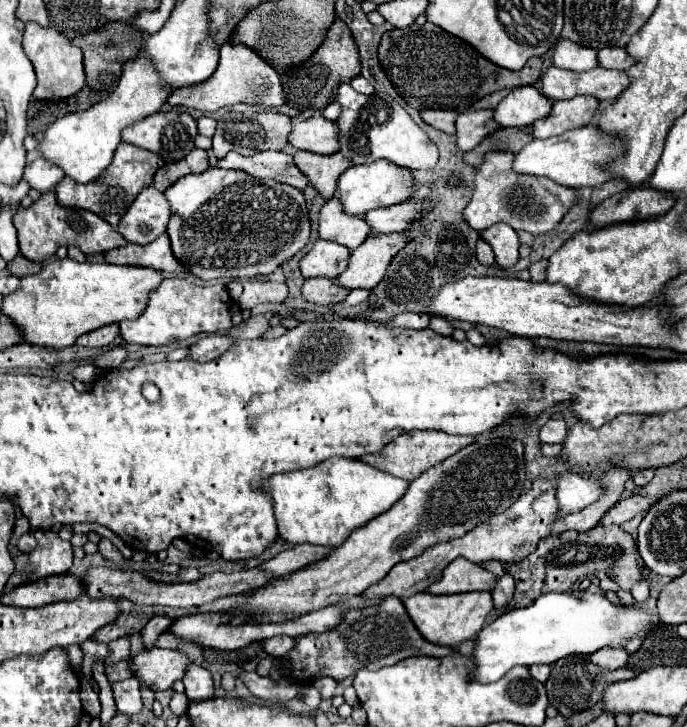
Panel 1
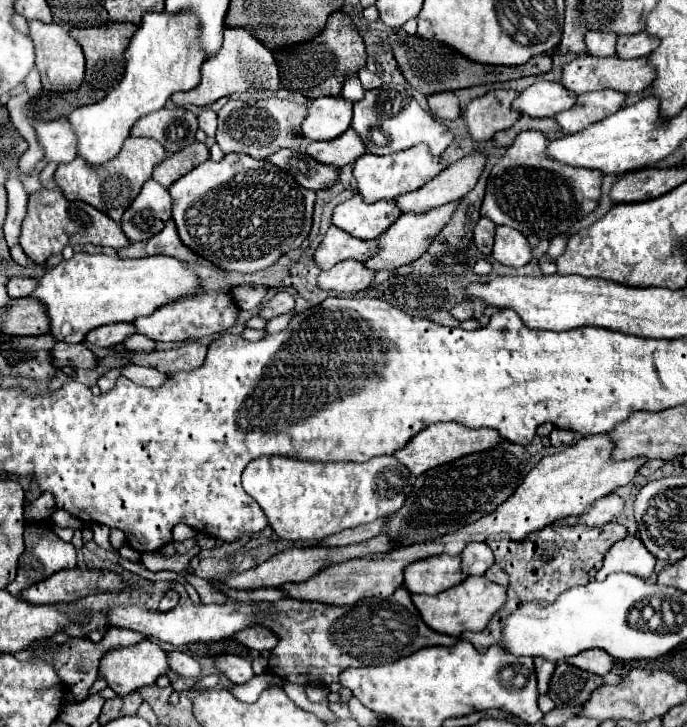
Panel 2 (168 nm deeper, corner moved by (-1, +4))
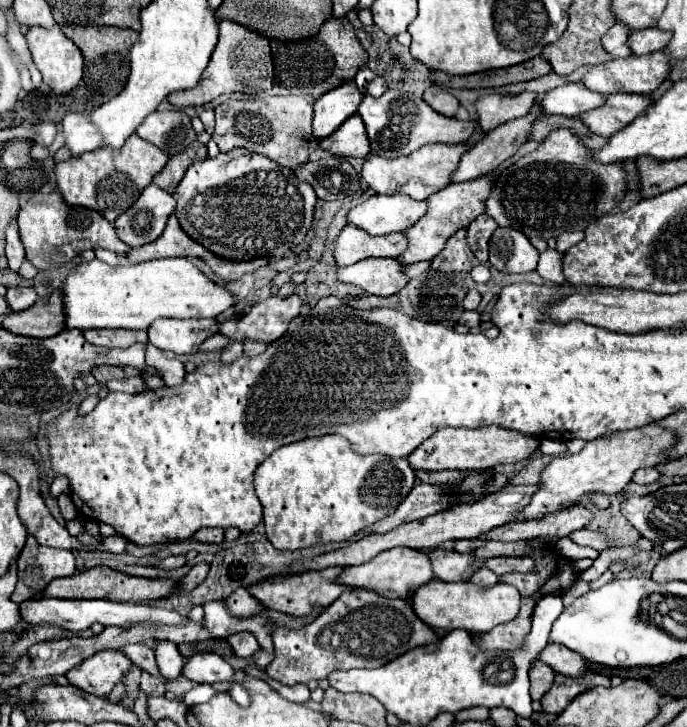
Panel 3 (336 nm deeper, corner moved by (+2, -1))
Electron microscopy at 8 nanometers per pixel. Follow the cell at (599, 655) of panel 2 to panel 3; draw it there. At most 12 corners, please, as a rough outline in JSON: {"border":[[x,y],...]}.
{"border":[[546,645],[538,657],[556,673],[580,677],[586,659],[560,645]]}

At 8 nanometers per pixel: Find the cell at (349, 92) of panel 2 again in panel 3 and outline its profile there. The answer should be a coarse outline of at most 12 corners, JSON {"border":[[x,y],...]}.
{"border":[[368,67],[356,73],[354,83],[364,93],[366,83],[374,79]]}

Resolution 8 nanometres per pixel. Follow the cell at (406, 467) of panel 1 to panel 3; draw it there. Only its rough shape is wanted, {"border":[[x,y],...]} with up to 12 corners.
{"border":[[496,425],[444,427],[406,459],[416,471],[482,471],[538,449]]}

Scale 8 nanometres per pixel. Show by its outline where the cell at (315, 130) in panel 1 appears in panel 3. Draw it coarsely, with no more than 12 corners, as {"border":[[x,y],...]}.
{"border":[[354,83],[314,101],[312,135],[332,135],[362,101]]}

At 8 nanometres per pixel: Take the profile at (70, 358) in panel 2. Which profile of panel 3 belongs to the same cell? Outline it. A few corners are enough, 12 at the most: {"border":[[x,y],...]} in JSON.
{"border":[[92,367],[92,375],[100,385],[110,379],[124,379],[122,367]]}

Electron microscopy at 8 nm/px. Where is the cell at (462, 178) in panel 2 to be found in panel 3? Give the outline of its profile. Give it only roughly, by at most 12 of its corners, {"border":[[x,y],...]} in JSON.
{"border":[[536,101],[526,117],[486,133],[462,155],[450,183],[492,173],[526,141]]}

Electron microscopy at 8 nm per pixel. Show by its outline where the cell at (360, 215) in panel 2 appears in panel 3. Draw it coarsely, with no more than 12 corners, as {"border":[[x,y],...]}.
{"border":[[372,195],[346,221],[370,235],[404,231],[426,213],[406,195]]}

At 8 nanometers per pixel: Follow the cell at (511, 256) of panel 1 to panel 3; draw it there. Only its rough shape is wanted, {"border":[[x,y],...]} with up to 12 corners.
{"border":[[498,227],[490,263],[504,273],[536,269],[526,235]]}

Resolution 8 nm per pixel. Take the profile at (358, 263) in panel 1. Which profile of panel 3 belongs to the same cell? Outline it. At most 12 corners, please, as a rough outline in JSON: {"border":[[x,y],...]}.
{"border":[[492,179],[456,183],[426,199],[428,213],[404,231],[402,265],[432,261],[468,227]]}

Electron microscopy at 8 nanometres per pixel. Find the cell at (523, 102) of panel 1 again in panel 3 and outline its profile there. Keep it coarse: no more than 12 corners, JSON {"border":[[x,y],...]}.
{"border":[[578,83],[546,91],[540,109],[576,117],[600,107],[604,95]]}

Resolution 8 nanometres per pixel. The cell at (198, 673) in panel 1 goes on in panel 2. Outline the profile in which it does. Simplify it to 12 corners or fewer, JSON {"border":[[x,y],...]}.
{"border":[[179,650],[169,652],[169,666],[179,676],[199,678],[199,662]]}

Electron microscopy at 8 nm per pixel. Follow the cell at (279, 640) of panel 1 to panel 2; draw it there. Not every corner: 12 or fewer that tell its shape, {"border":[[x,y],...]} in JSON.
{"border":[[257,626],[243,628],[233,640],[259,652],[273,650],[277,636]]}

